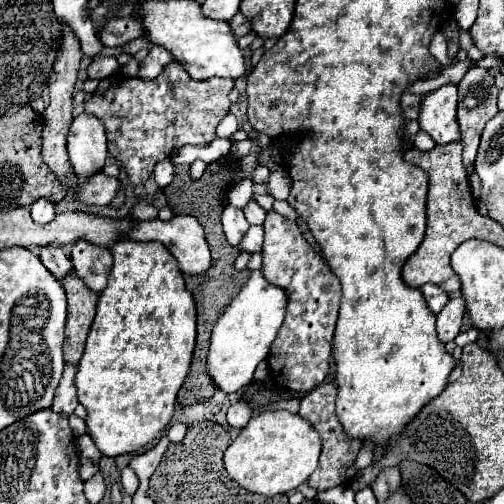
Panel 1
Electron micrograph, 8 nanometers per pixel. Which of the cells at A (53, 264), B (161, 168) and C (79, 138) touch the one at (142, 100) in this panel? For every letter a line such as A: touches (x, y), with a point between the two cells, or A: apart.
A: apart
B: touches (157, 163)
C: touches (104, 128)

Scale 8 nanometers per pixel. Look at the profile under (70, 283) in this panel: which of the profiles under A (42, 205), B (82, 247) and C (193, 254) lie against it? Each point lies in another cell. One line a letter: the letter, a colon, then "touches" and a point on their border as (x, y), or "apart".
A: apart
B: touches (85, 282)
C: apart

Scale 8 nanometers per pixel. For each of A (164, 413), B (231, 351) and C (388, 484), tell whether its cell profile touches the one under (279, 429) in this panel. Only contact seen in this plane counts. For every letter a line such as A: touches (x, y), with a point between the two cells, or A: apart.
A: apart
B: apart
C: apart

